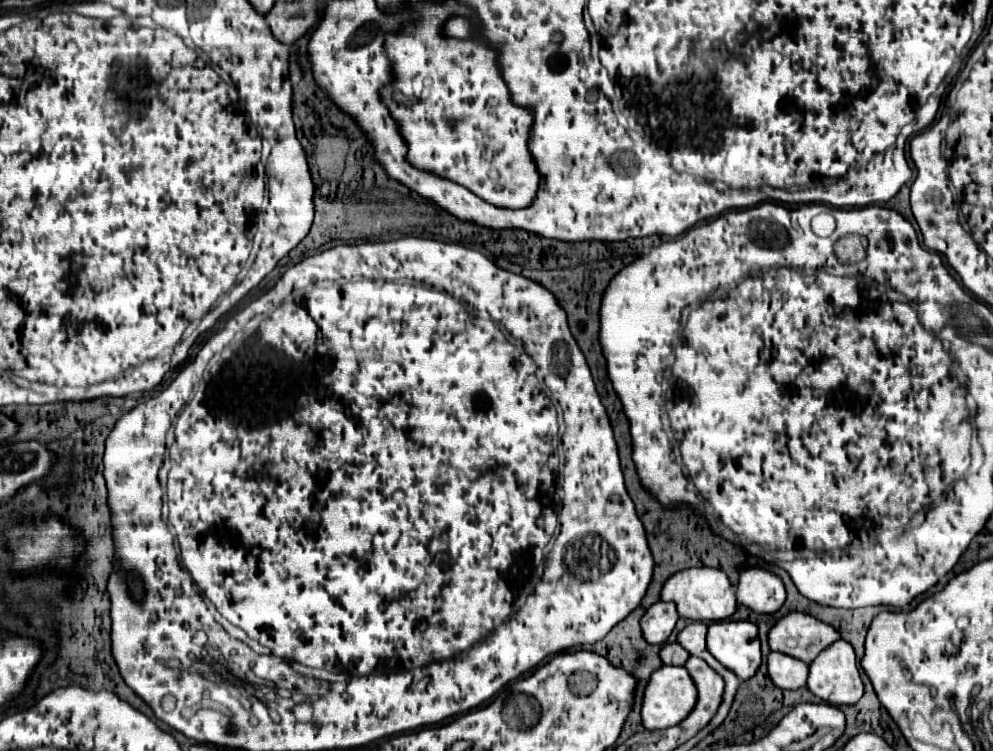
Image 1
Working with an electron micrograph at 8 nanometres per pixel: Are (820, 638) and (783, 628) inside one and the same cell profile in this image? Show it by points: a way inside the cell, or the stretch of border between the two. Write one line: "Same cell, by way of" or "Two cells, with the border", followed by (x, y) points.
Same cell, by way of (786, 622)

